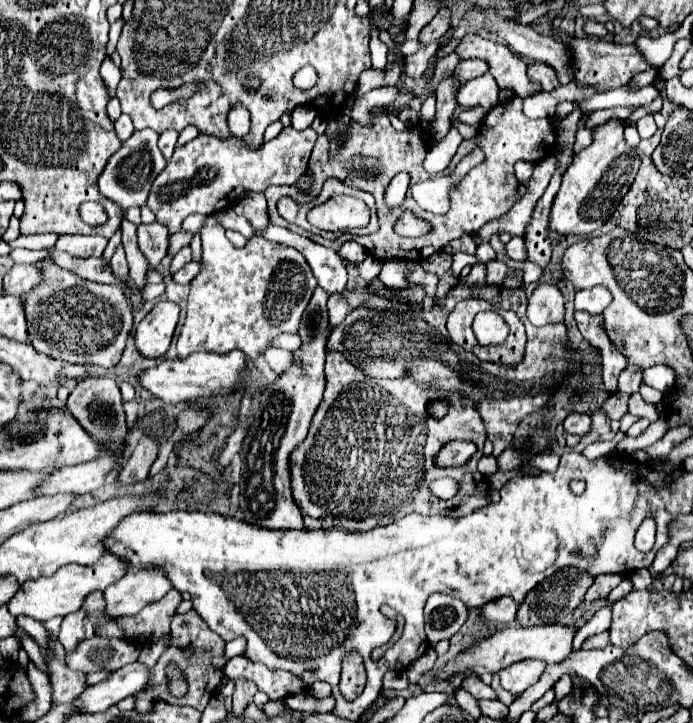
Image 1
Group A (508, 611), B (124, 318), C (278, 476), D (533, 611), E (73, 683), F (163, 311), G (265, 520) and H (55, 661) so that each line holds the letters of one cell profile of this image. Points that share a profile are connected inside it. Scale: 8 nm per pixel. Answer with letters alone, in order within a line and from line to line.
A
B
C G
D
E H
F

